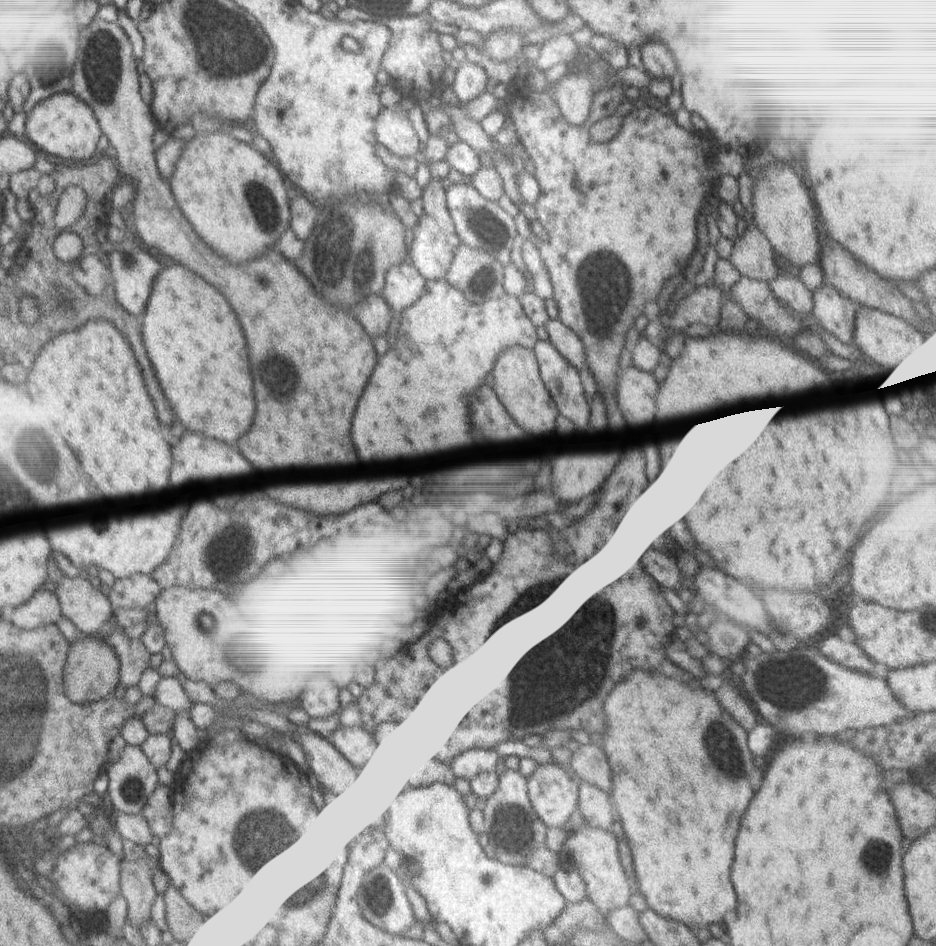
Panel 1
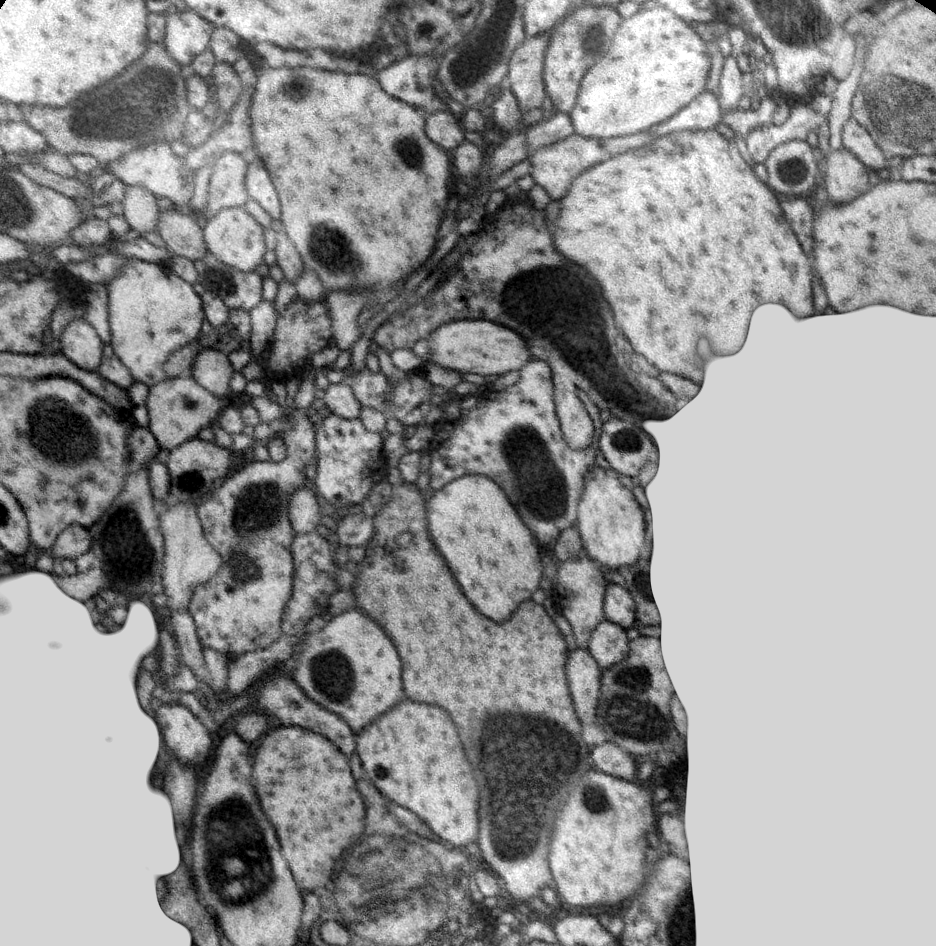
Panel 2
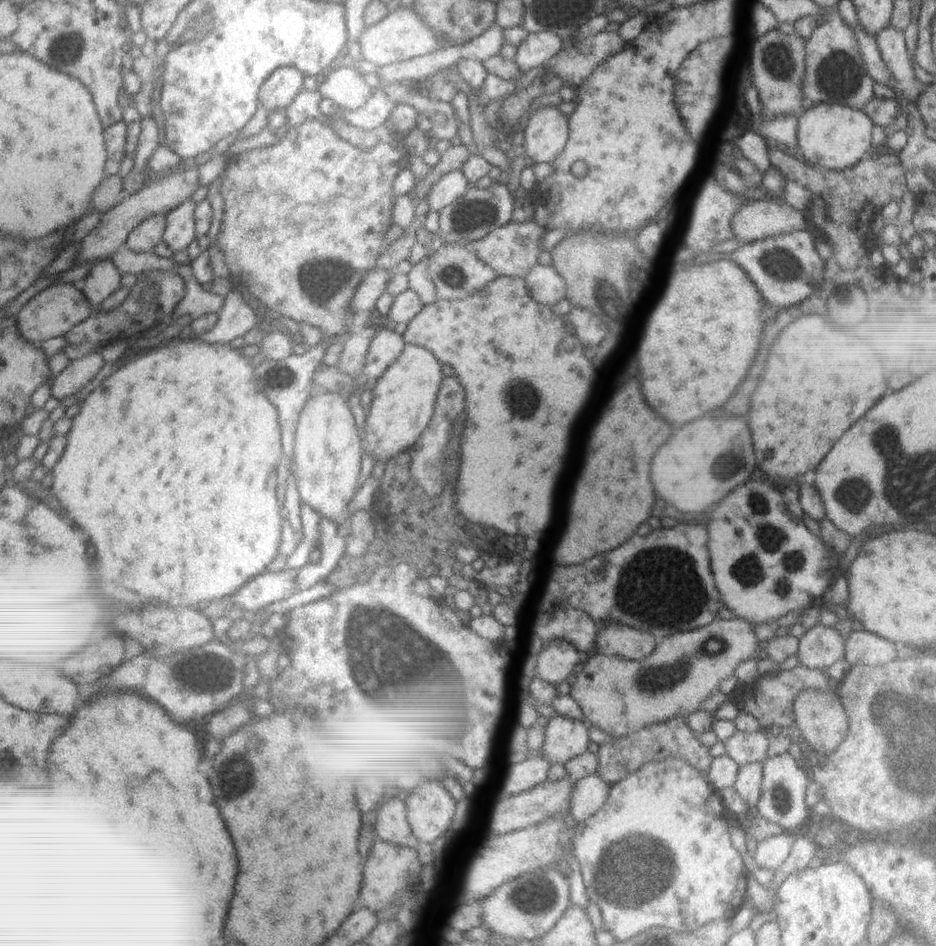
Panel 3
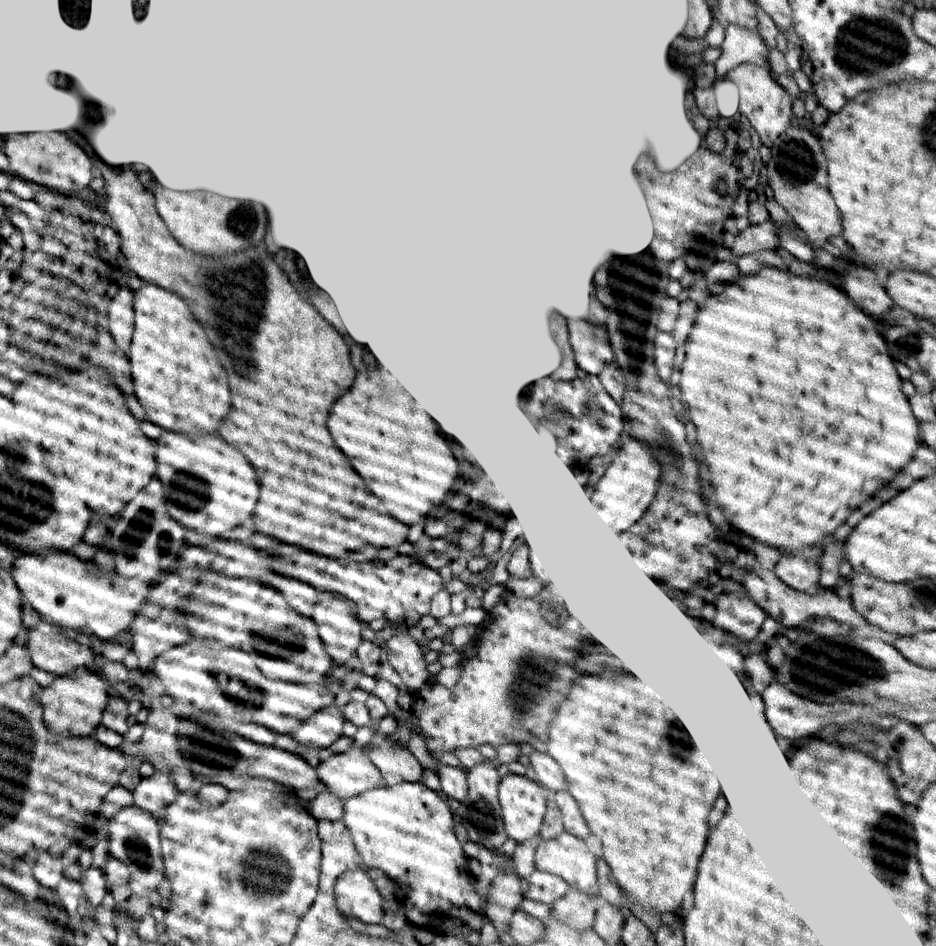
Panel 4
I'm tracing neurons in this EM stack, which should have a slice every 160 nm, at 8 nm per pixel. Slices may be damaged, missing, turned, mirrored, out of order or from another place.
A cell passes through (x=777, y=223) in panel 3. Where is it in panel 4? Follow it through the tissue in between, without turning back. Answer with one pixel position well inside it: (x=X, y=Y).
(x=284, y=365)

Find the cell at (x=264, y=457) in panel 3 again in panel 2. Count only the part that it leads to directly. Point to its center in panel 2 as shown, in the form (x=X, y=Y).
(x=703, y=274)

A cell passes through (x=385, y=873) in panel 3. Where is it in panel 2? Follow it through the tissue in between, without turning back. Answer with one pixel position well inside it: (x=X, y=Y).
(x=227, y=190)

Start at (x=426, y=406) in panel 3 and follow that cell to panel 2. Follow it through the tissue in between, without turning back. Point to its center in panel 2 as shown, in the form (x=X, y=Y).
(x=610, y=520)

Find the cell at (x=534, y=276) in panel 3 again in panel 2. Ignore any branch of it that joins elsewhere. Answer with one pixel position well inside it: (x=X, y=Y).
(x=607, y=642)

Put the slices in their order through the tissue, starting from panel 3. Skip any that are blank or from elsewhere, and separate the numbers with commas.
3, 1, 4, 2

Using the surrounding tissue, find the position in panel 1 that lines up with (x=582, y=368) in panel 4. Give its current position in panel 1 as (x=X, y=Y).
(x=554, y=399)

